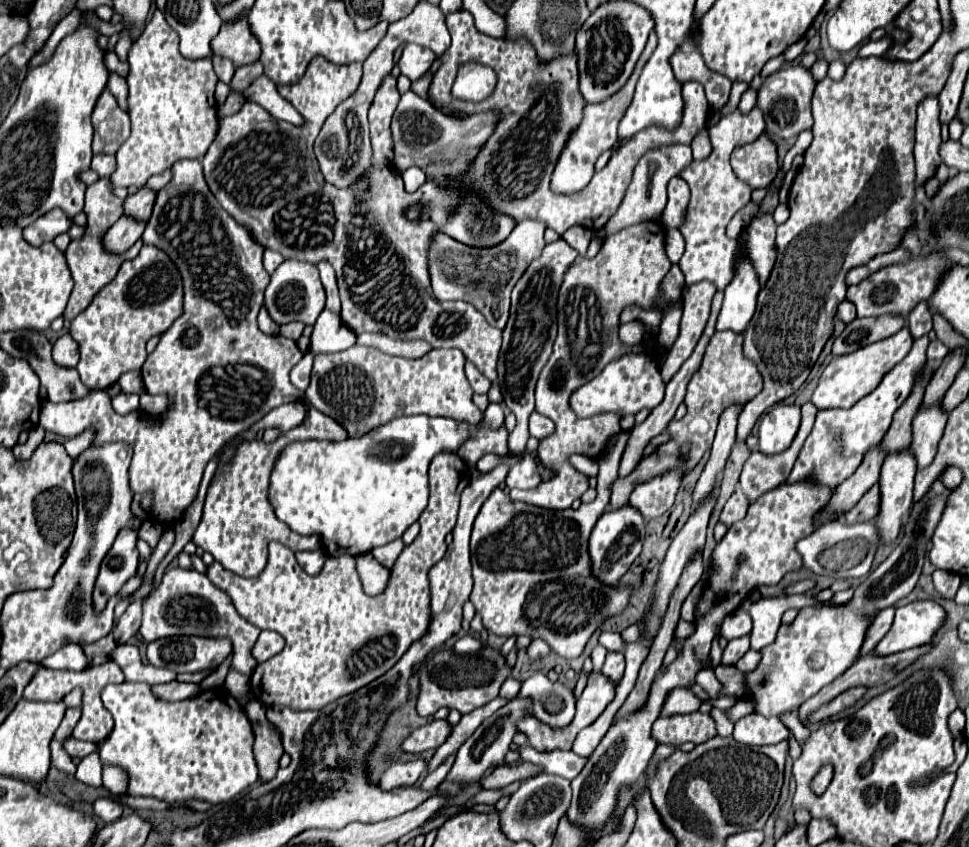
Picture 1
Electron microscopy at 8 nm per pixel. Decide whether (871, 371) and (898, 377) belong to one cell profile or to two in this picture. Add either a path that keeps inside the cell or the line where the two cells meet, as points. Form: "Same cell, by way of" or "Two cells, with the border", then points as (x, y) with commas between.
Two cells, with the border (818, 411), (851, 408), (861, 398), (871, 394), (880, 384), (882, 377), (911, 351), (914, 339)

